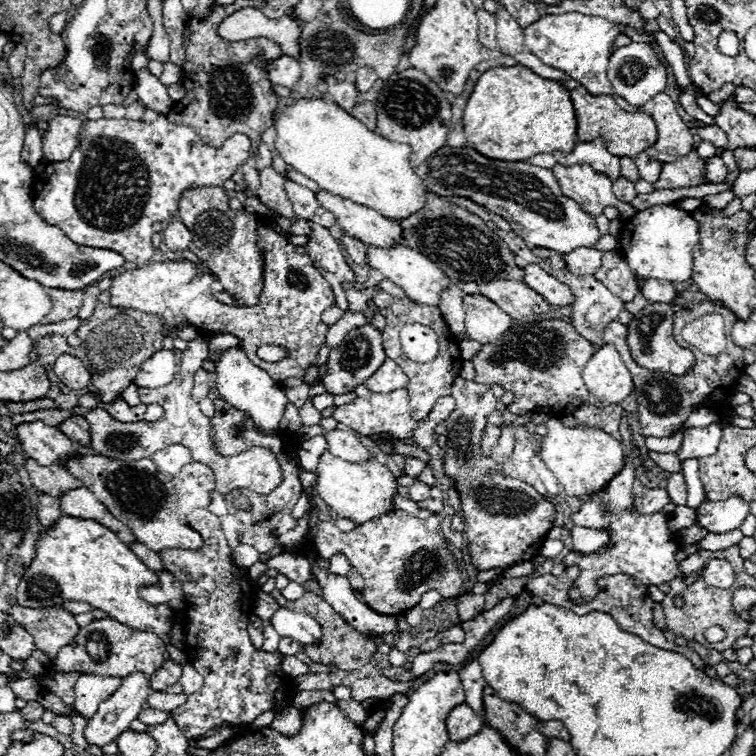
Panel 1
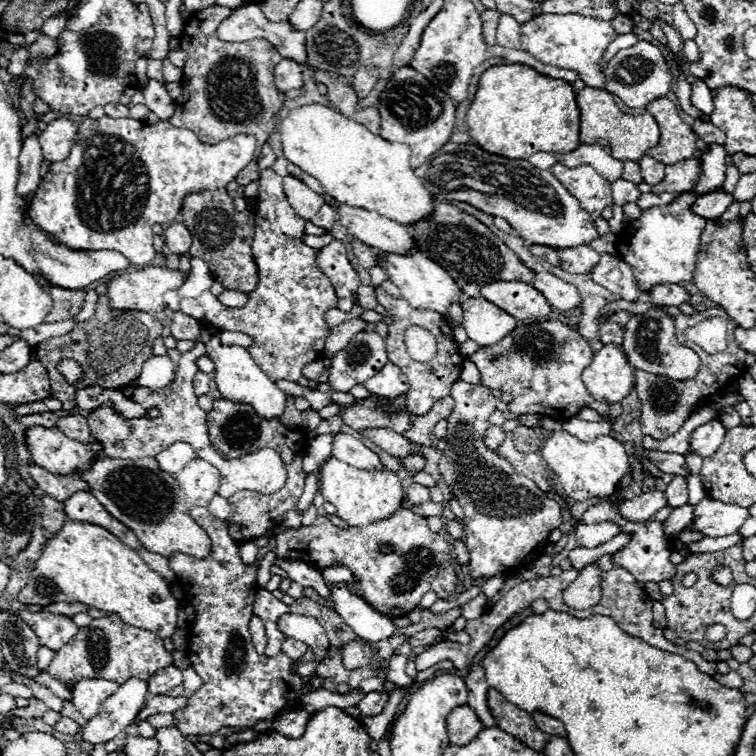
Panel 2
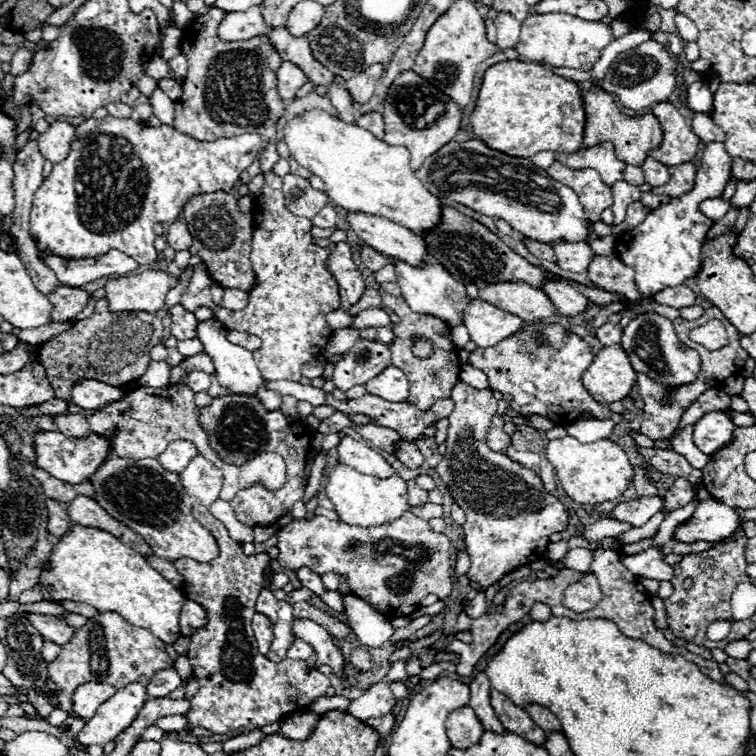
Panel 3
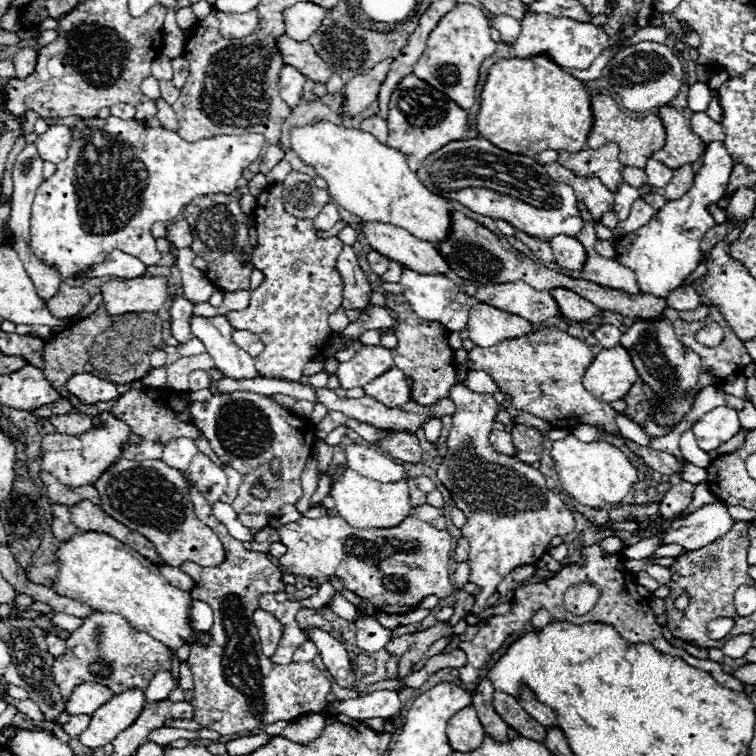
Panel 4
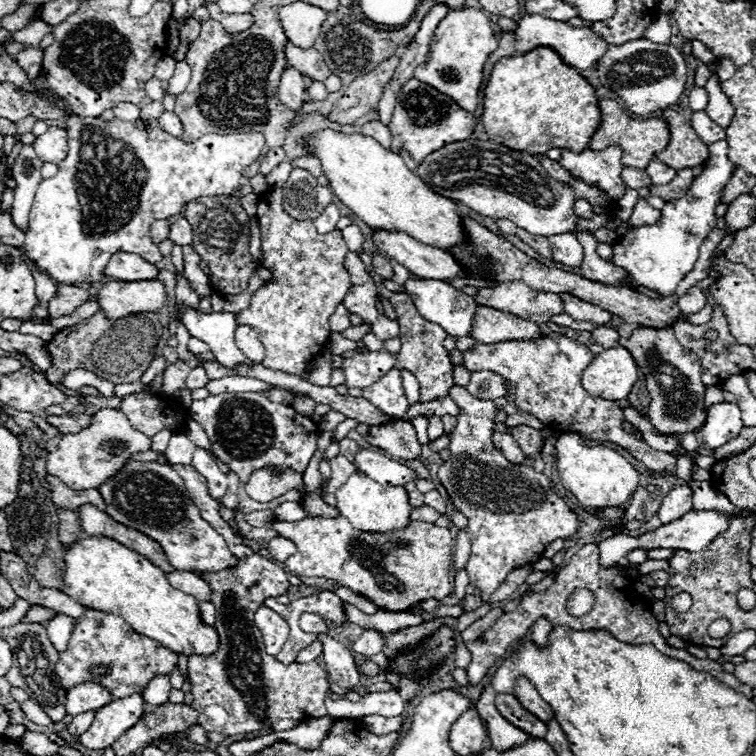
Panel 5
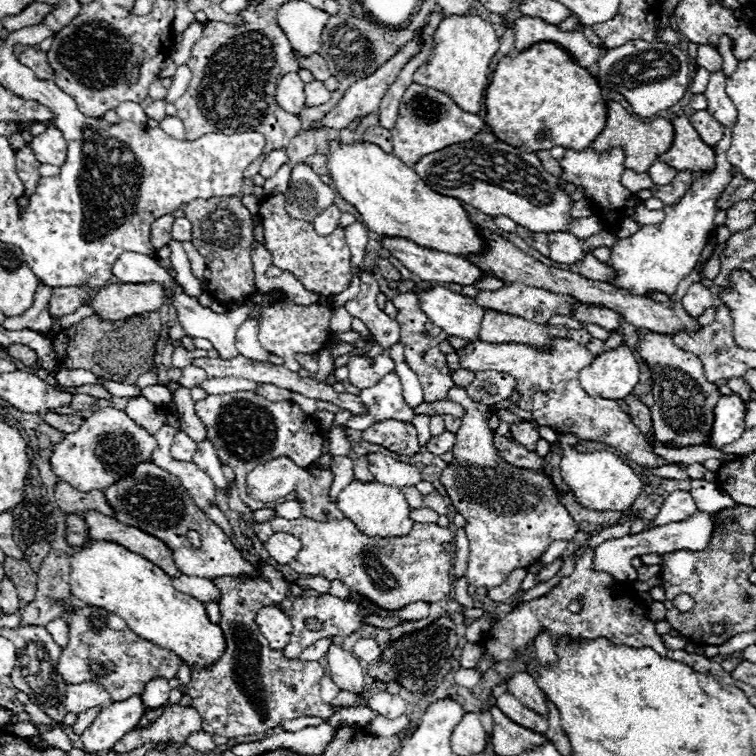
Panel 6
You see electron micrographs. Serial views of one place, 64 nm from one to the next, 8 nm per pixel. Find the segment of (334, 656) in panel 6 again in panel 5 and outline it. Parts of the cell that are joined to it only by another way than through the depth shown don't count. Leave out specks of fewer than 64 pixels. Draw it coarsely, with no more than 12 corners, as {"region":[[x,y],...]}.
{"region":[[320,634],[328,678],[356,690],[360,670],[348,648]]}

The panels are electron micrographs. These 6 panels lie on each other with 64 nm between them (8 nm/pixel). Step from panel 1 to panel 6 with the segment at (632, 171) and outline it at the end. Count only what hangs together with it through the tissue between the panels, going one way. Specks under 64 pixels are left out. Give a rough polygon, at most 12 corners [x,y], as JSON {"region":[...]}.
{"region":[[628,170],[622,176],[632,194],[650,190],[654,182],[648,174],[636,174]]}

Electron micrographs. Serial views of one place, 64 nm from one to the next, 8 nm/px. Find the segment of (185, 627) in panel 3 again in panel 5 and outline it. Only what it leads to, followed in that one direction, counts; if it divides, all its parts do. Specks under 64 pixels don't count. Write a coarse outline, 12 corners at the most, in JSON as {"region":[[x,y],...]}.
{"region":[[200,602],[200,616],[208,626],[216,622],[212,602]]}

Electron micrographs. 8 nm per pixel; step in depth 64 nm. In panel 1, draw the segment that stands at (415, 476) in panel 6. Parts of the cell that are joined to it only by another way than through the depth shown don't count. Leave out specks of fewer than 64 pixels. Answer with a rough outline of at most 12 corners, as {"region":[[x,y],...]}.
{"region":[[342,430],[326,434],[330,454],[362,464],[372,454]]}

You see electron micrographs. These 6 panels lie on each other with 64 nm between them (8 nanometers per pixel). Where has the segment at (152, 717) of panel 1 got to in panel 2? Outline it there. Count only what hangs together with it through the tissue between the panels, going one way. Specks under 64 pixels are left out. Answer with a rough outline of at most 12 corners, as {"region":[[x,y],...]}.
{"region":[[172,714],[150,716],[148,720],[154,728],[176,726]]}

